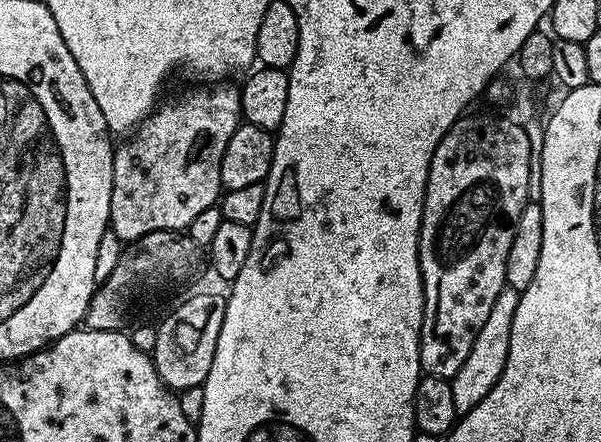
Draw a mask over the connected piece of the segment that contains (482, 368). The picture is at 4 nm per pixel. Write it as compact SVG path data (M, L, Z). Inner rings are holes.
M504 286L501 296L493 303L493 312L489 312L485 325L481 332L477 332L477 340L473 340L473 348L469 348L469 357L465 364L456 372L455 377L450 379L453 388L453 404L460 415L468 414L485 396L489 396L489 388L497 384L501 372L505 368L505 360L509 356L509 338L513 332L513 312L517 312L520 291L512 286Z

